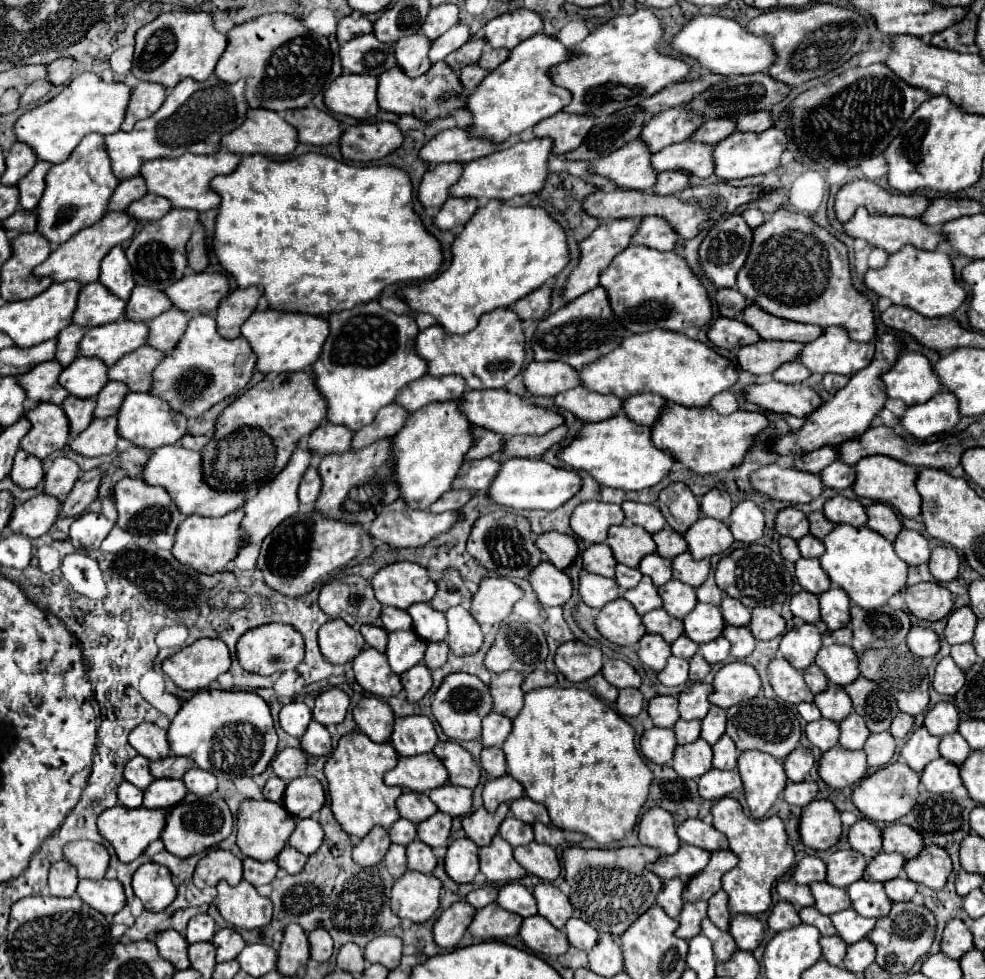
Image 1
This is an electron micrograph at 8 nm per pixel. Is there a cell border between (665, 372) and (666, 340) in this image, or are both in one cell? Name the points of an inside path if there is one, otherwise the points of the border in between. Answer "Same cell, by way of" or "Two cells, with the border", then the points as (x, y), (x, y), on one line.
Same cell, by way of (662, 365)

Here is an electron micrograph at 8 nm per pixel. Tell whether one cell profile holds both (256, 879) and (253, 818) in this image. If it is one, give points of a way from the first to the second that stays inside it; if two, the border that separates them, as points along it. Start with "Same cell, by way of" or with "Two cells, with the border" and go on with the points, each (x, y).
Two cells, with the border (246, 857), (251, 857), (252, 859), (257, 859), (258, 861), (275, 860)

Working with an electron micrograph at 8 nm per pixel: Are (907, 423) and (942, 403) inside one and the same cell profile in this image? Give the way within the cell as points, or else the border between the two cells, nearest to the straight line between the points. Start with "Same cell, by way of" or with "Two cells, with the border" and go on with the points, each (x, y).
Same cell, by way of (925, 410)

